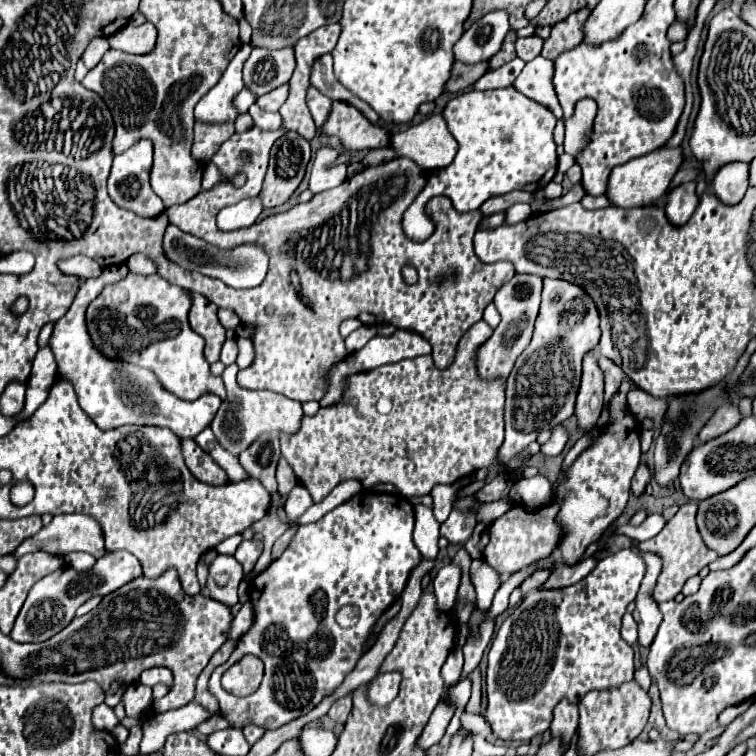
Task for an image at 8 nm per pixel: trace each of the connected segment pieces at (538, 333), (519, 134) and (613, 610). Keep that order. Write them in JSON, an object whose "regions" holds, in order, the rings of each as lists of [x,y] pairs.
{"regions":[[[[546,278],[532,342],[516,360],[508,376],[504,406],[506,440],[500,448],[500,464],[494,468],[506,468],[508,460],[522,452],[530,442],[534,442],[542,430],[552,430],[574,414],[582,376],[582,358],[588,350],[596,348],[598,340],[600,314],[594,300],[576,284]]],[[[512,86],[486,92],[464,92],[452,98],[442,111],[459,144],[454,162],[446,168],[426,172],[428,184],[404,214],[404,232],[414,242],[424,242],[432,236],[432,218],[424,212],[432,196],[448,196],[456,212],[478,210],[488,198],[502,196],[512,190],[538,192],[556,174],[556,144],[552,130],[554,114],[538,102],[516,92]]],[[[628,548],[601,559],[594,570],[578,582],[578,584],[574,584],[574,586],[568,586],[568,588],[562,588],[562,590],[534,590],[534,592],[530,592],[522,600],[522,604],[514,610],[514,614],[510,614],[510,618],[506,618],[504,624],[500,626],[500,630],[496,632],[496,638],[494,638],[494,642],[490,646],[490,652],[488,652],[488,668],[486,668],[488,706],[486,706],[486,712],[482,716],[490,724],[490,728],[492,728],[492,732],[494,732],[496,738],[500,738],[500,740],[512,740],[512,742],[514,740],[528,742],[530,738],[534,738],[538,734],[544,734],[550,728],[552,710],[554,710],[554,706],[562,698],[568,698],[570,702],[578,704],[580,698],[584,694],[588,694],[590,690],[604,690],[604,688],[620,686],[626,680],[632,680],[632,676],[634,676],[634,650],[622,640],[622,636],[620,636],[620,624],[622,624],[622,616],[624,616],[628,604],[638,594],[638,588],[640,588],[640,582],[642,582],[644,574],[646,574],[646,565],[643,559],[632,551],[632,549]]]]}

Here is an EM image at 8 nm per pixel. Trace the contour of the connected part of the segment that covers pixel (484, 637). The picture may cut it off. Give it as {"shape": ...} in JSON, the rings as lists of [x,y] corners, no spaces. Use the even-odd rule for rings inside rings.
{"shape":[[[488,620],[488,622],[482,624],[478,638],[472,638],[472,640],[464,646],[464,670],[462,670],[460,678],[458,678],[458,682],[464,680],[464,678],[468,676],[468,672],[472,672],[472,670],[480,664],[482,652],[484,652],[484,648],[486,648],[488,642],[490,642],[492,632],[494,632],[494,620]]]}

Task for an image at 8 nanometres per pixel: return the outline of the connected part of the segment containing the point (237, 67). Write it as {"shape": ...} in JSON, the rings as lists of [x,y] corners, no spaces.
{"shape":[[[244,44],[238,50],[238,54],[226,68],[220,82],[196,104],[196,110],[194,110],[196,120],[214,124],[214,122],[234,122],[238,118],[240,112],[236,112],[236,106],[232,106],[232,100],[244,88],[242,68],[250,56],[250,48],[252,48],[250,44]]]}

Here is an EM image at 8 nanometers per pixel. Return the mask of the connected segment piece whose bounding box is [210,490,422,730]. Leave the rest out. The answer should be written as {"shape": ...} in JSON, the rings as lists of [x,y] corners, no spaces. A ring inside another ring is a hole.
{"shape":[[[368,490],[334,508],[322,520],[298,526],[292,542],[282,552],[282,556],[252,580],[250,600],[256,610],[254,624],[240,638],[238,648],[232,652],[230,660],[218,666],[210,678],[210,692],[218,698],[224,718],[232,722],[234,728],[258,724],[266,730],[274,730],[298,716],[304,716],[314,706],[318,706],[320,700],[332,694],[342,684],[346,674],[352,672],[352,668],[362,656],[364,642],[371,636],[376,620],[396,598],[400,598],[410,576],[410,570],[422,560],[422,554],[412,542],[414,508],[404,496],[378,494],[380,492]],[[346,604],[358,608],[358,622],[348,628],[336,622],[336,614]],[[244,654],[258,656],[264,662],[264,680],[254,694],[246,698],[232,698],[222,688],[220,678]]]}

